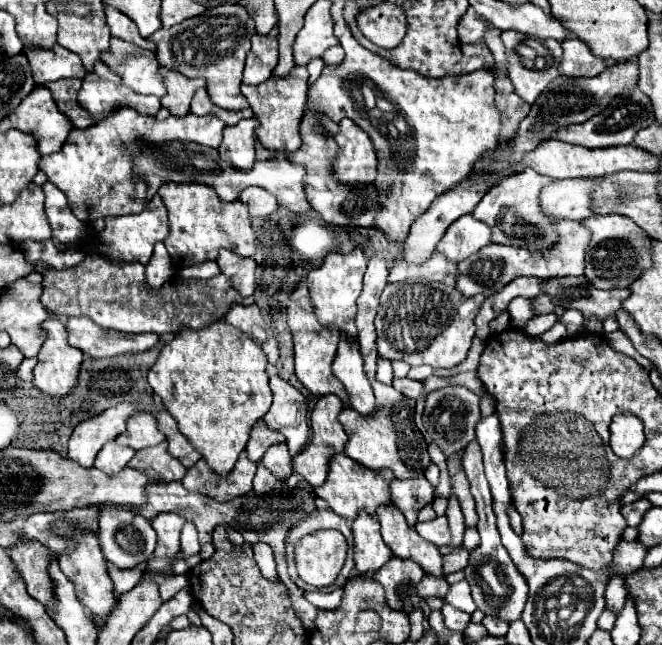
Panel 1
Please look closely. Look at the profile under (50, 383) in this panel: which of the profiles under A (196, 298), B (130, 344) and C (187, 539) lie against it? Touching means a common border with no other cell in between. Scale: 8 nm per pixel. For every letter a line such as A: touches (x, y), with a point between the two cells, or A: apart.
A: touches (57, 315)
B: touches (69, 342)
C: apart

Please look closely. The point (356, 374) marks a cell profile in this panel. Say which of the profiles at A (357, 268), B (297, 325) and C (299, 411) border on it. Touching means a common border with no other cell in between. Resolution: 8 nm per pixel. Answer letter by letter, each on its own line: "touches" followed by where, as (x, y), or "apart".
A: touches (348, 336)
B: touches (338, 377)
C: apart

